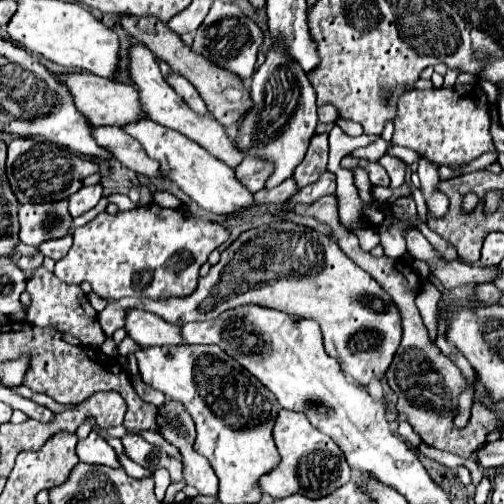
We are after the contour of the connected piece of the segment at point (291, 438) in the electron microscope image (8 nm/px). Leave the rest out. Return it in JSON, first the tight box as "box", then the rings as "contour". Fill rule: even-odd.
{"box":[258,409,350,499],"contour":[[[280,409],[272,435],[280,451],[280,463],[258,481],[260,491],[272,495],[274,499],[294,493],[302,493],[306,497],[324,497],[326,493],[332,493],[350,481],[350,465],[344,457],[340,457],[338,445],[330,437],[324,437],[324,433],[318,433],[304,413]]]}

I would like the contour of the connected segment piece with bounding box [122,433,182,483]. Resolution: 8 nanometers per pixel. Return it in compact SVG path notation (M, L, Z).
M126 433L122 437L122 445L126 447L126 455L136 461L138 465L150 469L150 471L156 471L156 469L166 469L170 473L170 479L172 483L178 483L182 481L182 463L180 461L174 461L172 457L164 455L158 447L146 443L142 439L142 435L136 435L136 433Z

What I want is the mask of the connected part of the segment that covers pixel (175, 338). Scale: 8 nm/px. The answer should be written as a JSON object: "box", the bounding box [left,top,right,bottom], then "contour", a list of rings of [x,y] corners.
{"box":[126,309,182,347],"contour":[[[126,309],[126,333],[142,347],[150,345],[178,345],[182,343],[180,327],[166,323],[162,317],[142,311],[142,309]]]}

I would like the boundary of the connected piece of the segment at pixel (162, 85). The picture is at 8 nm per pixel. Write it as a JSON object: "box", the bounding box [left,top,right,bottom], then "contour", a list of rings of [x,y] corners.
{"box":[128,43,242,167],"contour":[[[132,43],[128,49],[128,79],[138,89],[140,105],[148,113],[150,119],[158,121],[164,127],[184,133],[186,137],[190,137],[192,141],[202,145],[206,151],[210,151],[214,157],[226,161],[226,165],[230,165],[230,167],[234,167],[242,161],[242,153],[238,153],[238,149],[234,149],[234,141],[226,135],[224,127],[218,121],[214,121],[214,117],[210,117],[210,113],[206,117],[202,117],[202,115],[196,115],[194,111],[190,111],[190,107],[182,101],[182,97],[178,97],[174,93],[174,89],[162,77],[158,61],[152,55],[152,51],[142,43]]]}

